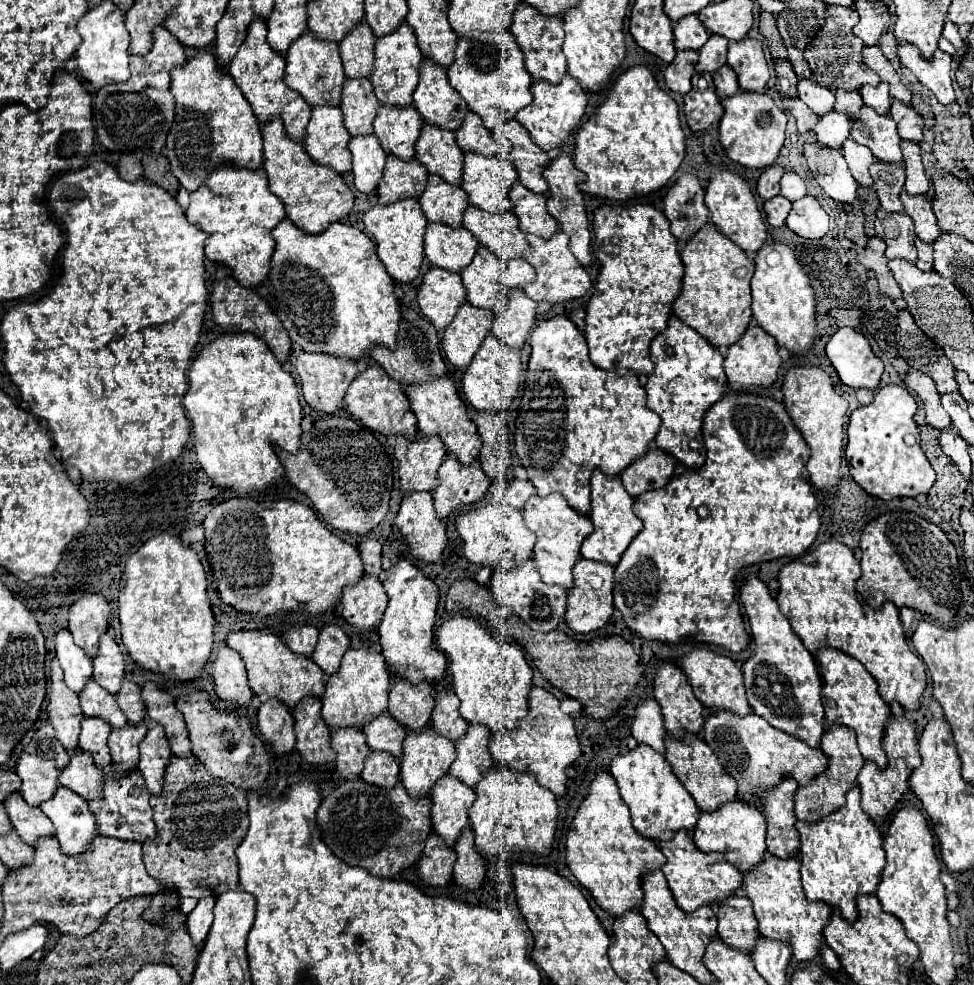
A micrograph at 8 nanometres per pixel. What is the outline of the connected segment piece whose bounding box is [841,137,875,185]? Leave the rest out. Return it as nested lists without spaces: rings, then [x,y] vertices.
[[[851,137],[843,143],[841,149],[843,149],[843,155],[845,155],[845,159],[847,159],[849,171],[851,171],[851,175],[855,177],[855,181],[861,183],[861,185],[873,185],[873,179],[871,179],[871,175],[869,175],[869,165],[871,165],[873,159],[875,159],[873,153],[871,153],[867,147],[855,143]]]

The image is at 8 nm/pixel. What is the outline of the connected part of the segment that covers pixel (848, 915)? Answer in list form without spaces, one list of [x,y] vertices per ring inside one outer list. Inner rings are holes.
[[[853,787],[847,793],[847,803],[839,811],[835,811],[833,815],[827,815],[823,821],[819,821],[819,823],[797,821],[797,831],[799,831],[799,839],[801,839],[801,851],[799,851],[801,885],[803,885],[803,891],[805,891],[807,899],[809,901],[823,901],[823,903],[827,903],[831,907],[839,907],[843,919],[853,923],[857,919],[857,915],[859,915],[855,899],[859,895],[871,895],[871,893],[877,891],[877,885],[881,881],[879,877],[881,877],[881,871],[885,867],[883,839],[881,839],[881,833],[877,831],[875,823],[861,809],[859,787]]]

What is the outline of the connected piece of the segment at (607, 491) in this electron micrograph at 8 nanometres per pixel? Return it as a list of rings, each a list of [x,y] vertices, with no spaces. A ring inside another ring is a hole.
[[[595,471],[591,477],[591,521],[595,525],[595,531],[583,541],[581,557],[603,561],[613,567],[621,561],[621,555],[629,547],[633,537],[643,529],[643,521],[633,513],[633,499],[623,489],[623,483],[619,483],[619,477],[607,479],[601,471]]]

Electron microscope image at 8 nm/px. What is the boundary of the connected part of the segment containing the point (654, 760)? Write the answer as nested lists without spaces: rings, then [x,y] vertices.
[[[639,745],[635,751],[629,751],[627,755],[617,755],[613,759],[611,775],[631,811],[633,827],[639,835],[651,841],[669,841],[679,829],[687,829],[689,833],[695,831],[699,809],[693,797],[679,783],[671,767],[667,767],[667,759],[663,755],[647,745]]]

